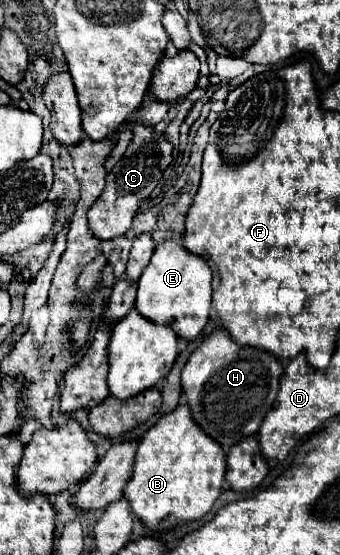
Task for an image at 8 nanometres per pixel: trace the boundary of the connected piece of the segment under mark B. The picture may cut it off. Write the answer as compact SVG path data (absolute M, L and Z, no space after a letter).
M181 405L173 413L163 415L139 441L133 473L129 483L123 489L123 497L129 501L129 507L145 525L145 529L163 533L181 525L183 521L197 521L205 513L211 511L215 499L219 497L225 481L225 453L209 435L201 431L201 427L191 419L189 407Z

